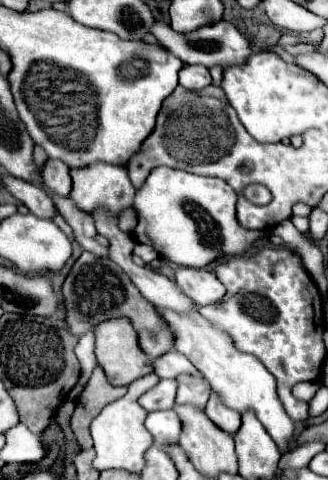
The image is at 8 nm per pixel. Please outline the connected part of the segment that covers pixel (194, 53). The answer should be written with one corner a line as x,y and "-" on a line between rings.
155,21
151,33
155,35
155,39
163,47
167,47
167,51
171,51
175,57
179,57
187,65
201,63
205,67
229,69
229,67
235,67
235,65
243,65
249,59
249,55
253,53
251,43
227,21
219,21
215,25
205,25
205,29
197,29
193,33
185,33
185,35
173,33
173,29
163,21

